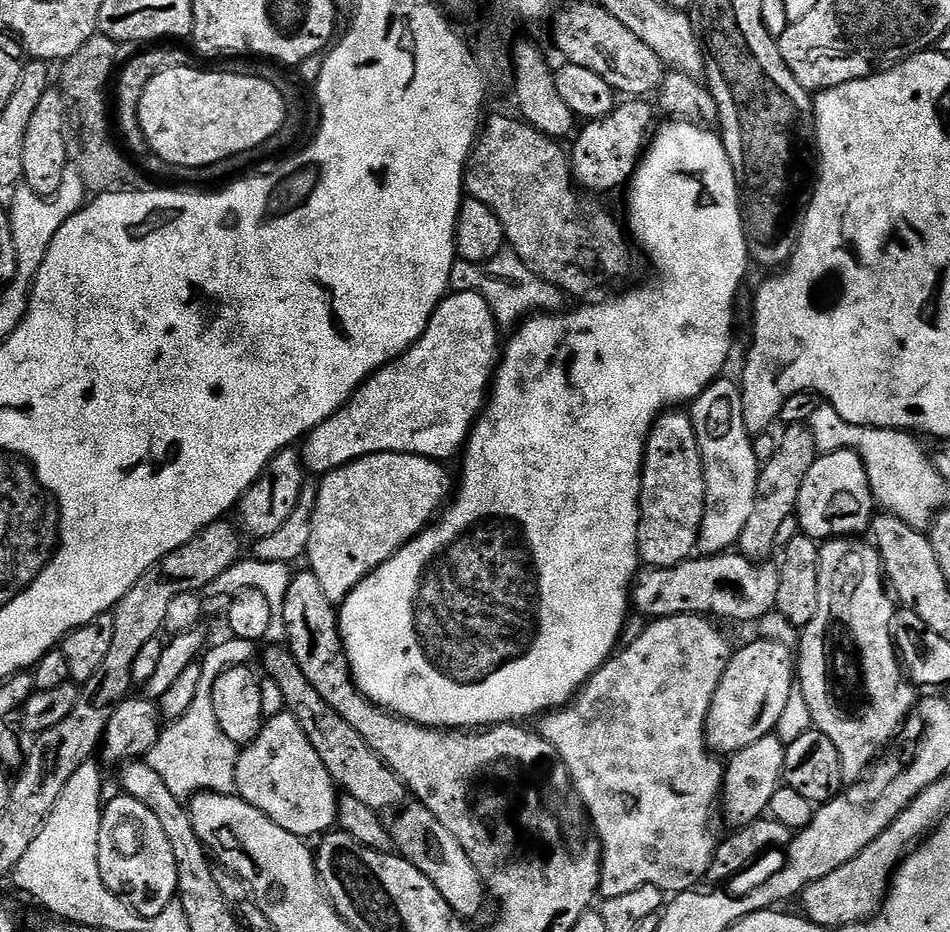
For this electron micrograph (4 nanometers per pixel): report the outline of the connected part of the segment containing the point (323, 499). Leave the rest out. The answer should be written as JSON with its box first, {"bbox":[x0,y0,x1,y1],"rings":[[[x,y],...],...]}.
{"bbox":[306,452,448,606],"rings":[[[383,452],[382,454],[370,454],[369,456],[363,456],[362,458],[358,458],[354,462],[350,462],[346,466],[342,466],[338,470],[334,470],[333,472],[327,473],[323,477],[324,480],[320,484],[320,489],[316,492],[316,505],[312,508],[312,521],[307,521],[306,527],[308,529],[308,546],[306,549],[306,561],[308,560],[307,567],[312,572],[314,578],[318,580],[318,586],[322,588],[322,594],[326,594],[326,598],[329,602],[332,603],[332,605],[336,606],[339,605],[341,602],[346,599],[347,596],[352,592],[354,588],[357,588],[360,583],[369,576],[369,574],[372,573],[372,571],[376,568],[380,568],[382,566],[382,562],[386,562],[391,556],[403,546],[406,541],[411,540],[413,536],[417,536],[420,532],[424,531],[425,528],[428,527],[429,524],[432,523],[434,517],[445,507],[446,499],[444,500],[444,495],[447,494],[448,488],[448,480],[446,477],[444,477],[444,467],[445,465],[443,463],[437,462],[435,460],[428,460],[425,458],[425,456],[415,456],[414,454],[402,454],[401,452]]]}

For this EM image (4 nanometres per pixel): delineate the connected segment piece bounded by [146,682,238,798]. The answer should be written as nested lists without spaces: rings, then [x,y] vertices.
[[[200,683],[197,694],[184,716],[171,721],[161,731],[154,746],[146,753],[146,761],[166,782],[170,793],[179,798],[188,798],[197,792],[231,793],[236,785],[236,758],[238,745],[230,742],[214,718],[212,685]]]

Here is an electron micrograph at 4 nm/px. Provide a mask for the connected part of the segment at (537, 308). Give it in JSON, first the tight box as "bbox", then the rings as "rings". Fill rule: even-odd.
{"bbox":[449,248,566,325],"rings":[[[509,248],[501,249],[499,254],[484,263],[456,261],[452,266],[449,289],[452,292],[478,293],[501,325],[515,325],[531,314],[555,314],[565,307],[566,301],[560,288],[538,279]]]}

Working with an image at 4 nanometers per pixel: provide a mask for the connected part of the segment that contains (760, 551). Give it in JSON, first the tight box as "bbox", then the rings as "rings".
{"bbox":[738,423,818,562],"rings":[[[803,423],[792,424],[784,433],[779,433],[774,456],[763,461],[758,486],[756,487],[756,497],[754,498],[754,510],[750,510],[750,518],[746,518],[746,527],[742,529],[738,541],[738,551],[747,560],[764,562],[777,547],[781,539],[780,531],[784,528],[784,523],[793,519],[796,511],[796,499],[800,497],[802,482],[806,474],[810,474],[810,466],[814,466],[818,451],[815,440],[811,436],[811,430]]]}

